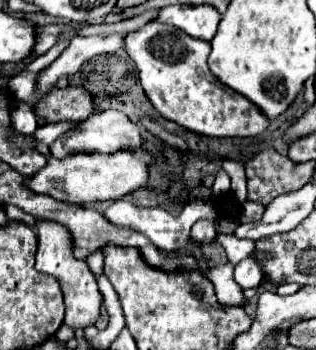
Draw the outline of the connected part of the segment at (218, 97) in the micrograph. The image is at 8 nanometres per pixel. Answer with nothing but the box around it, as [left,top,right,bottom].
[126,22,270,138]

